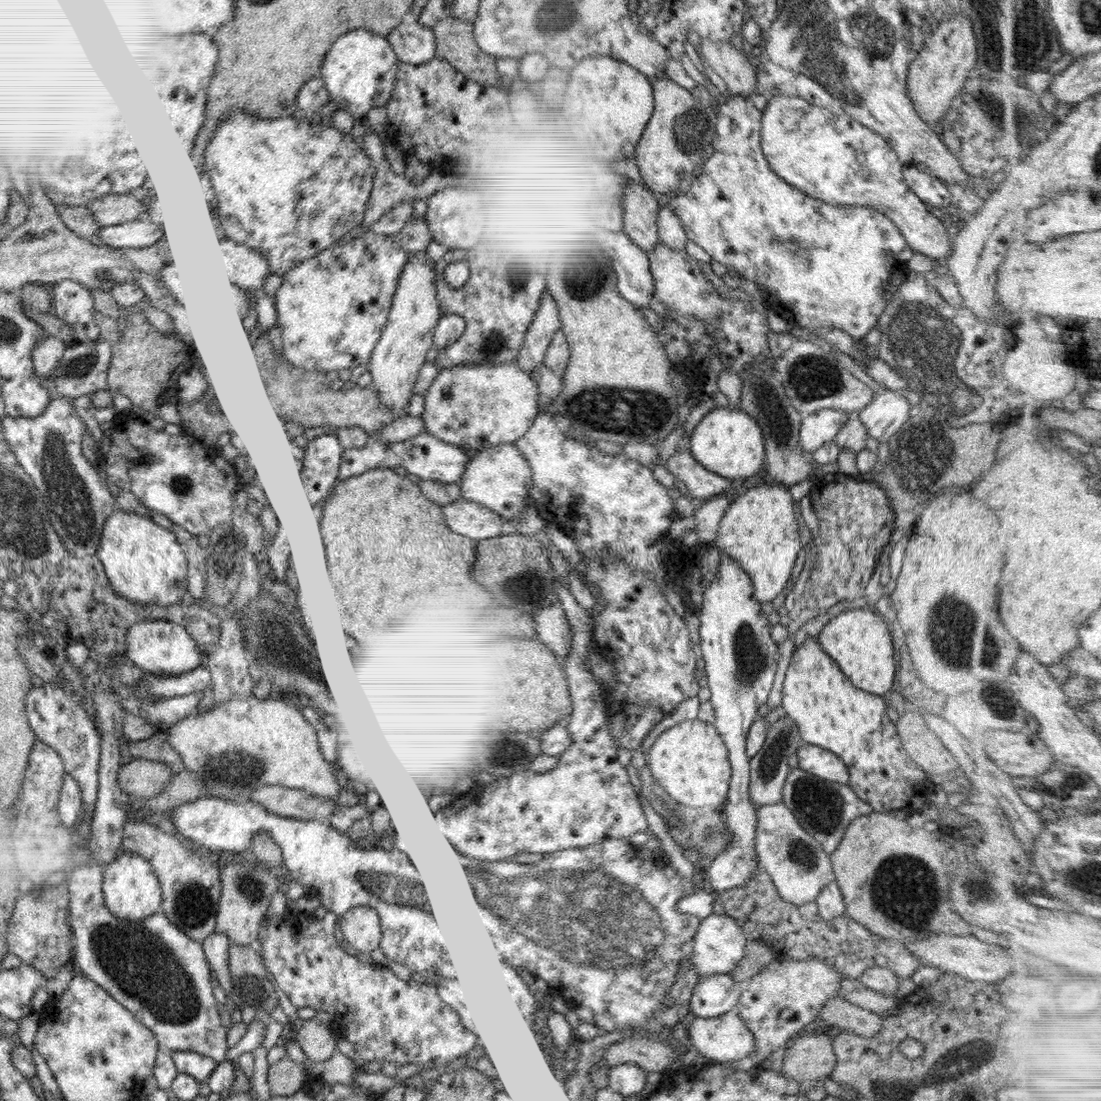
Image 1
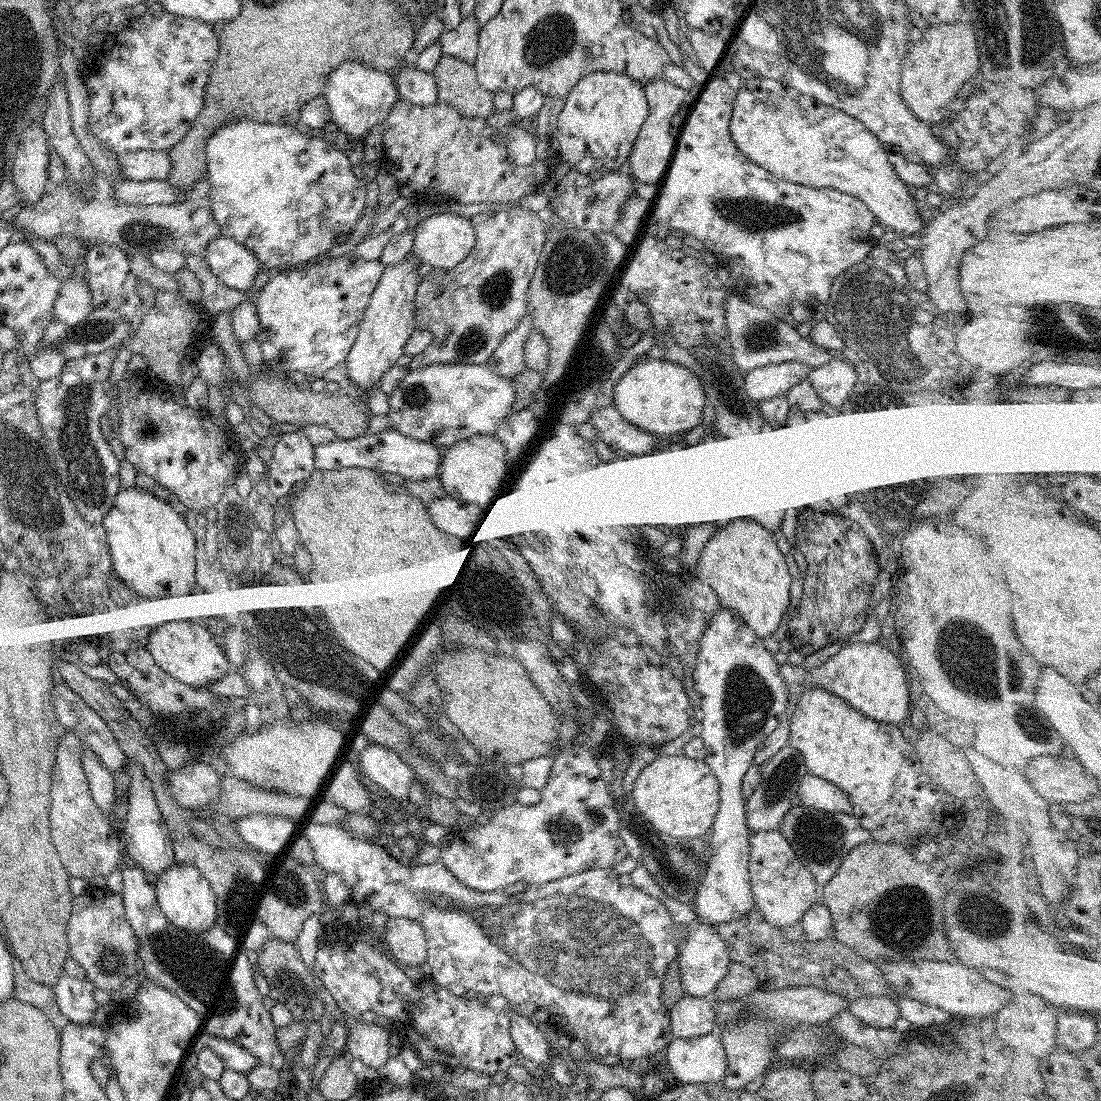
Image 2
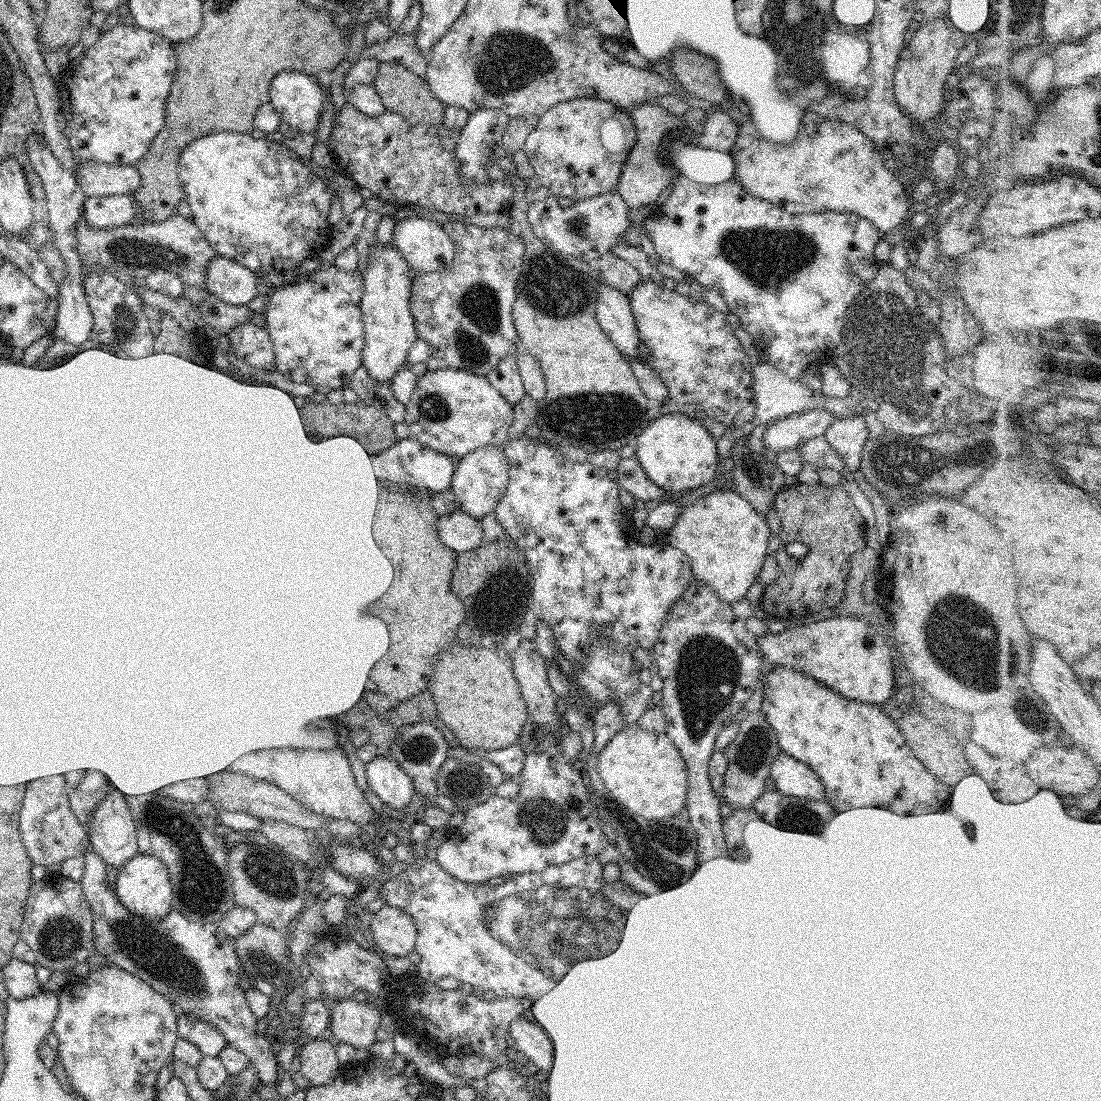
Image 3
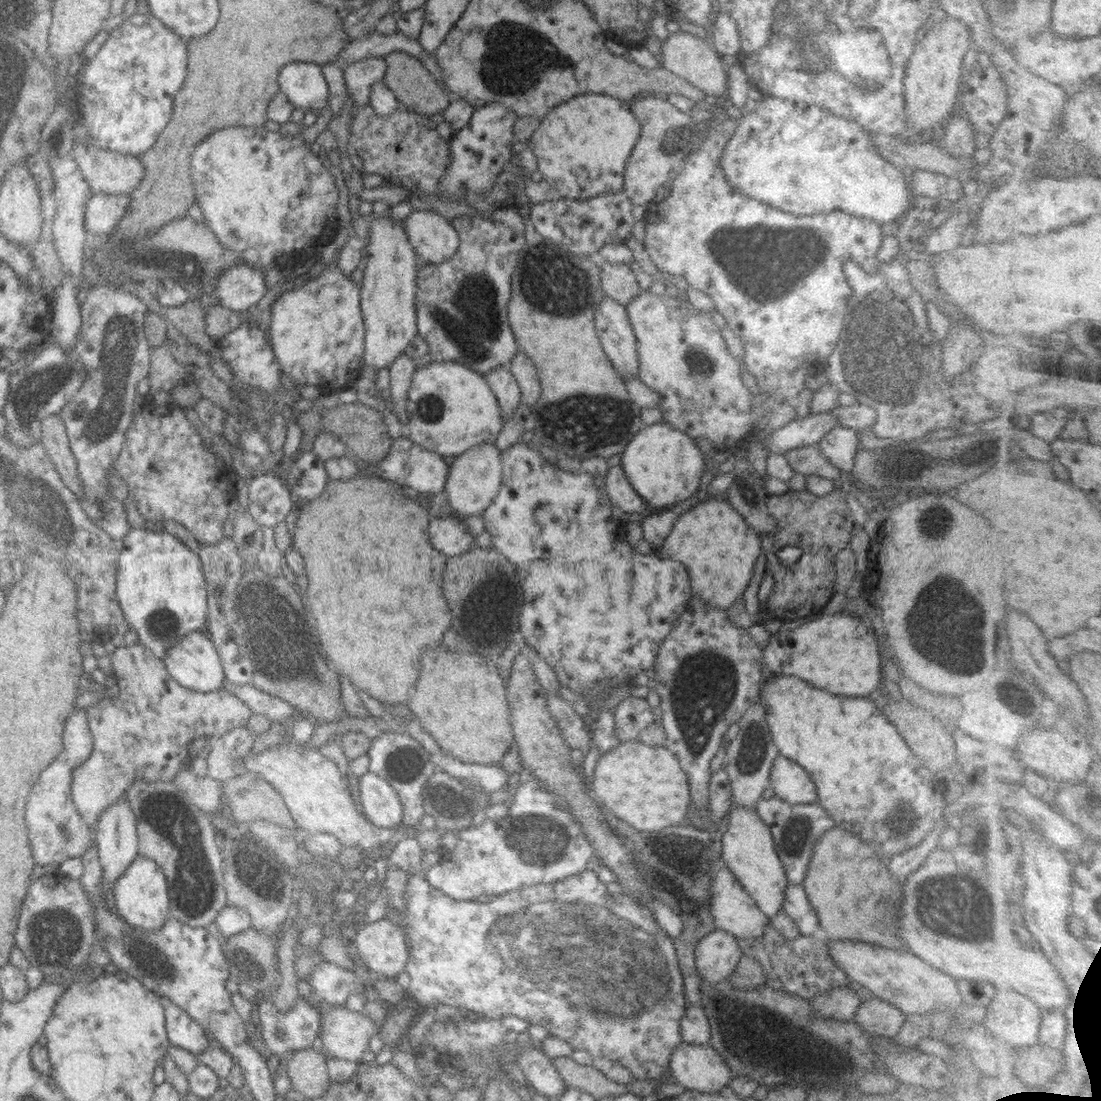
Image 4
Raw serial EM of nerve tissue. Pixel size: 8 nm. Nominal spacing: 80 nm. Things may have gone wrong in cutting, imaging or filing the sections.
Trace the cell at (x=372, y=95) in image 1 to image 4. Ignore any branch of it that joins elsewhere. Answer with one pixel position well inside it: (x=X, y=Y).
(x=304, y=85)

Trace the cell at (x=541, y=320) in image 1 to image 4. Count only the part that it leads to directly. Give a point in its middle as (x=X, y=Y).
(x=509, y=395)

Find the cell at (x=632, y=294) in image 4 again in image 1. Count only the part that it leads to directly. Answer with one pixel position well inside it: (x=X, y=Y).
(x=640, y=209)

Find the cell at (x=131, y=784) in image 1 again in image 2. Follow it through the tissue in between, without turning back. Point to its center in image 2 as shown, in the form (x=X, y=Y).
(x=199, y=784)

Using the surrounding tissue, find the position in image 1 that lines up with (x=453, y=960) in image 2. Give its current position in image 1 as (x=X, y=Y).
(x=402, y=948)

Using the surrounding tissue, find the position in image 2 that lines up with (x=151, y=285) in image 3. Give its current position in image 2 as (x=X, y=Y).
(x=153, y=266)

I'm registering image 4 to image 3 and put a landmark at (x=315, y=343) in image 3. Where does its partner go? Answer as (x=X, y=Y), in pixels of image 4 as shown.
(x=316, y=342)

